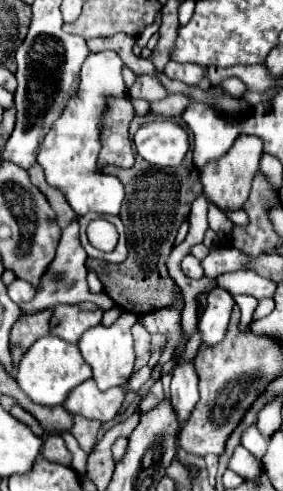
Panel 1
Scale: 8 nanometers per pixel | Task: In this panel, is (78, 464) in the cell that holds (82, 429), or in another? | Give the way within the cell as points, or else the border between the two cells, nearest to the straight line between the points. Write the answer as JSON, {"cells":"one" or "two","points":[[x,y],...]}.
{"cells":"two","points":[[70,431],[73,434],[73,437],[75,437],[75,439],[79,442],[81,449],[83,449],[83,451],[88,454]]}

